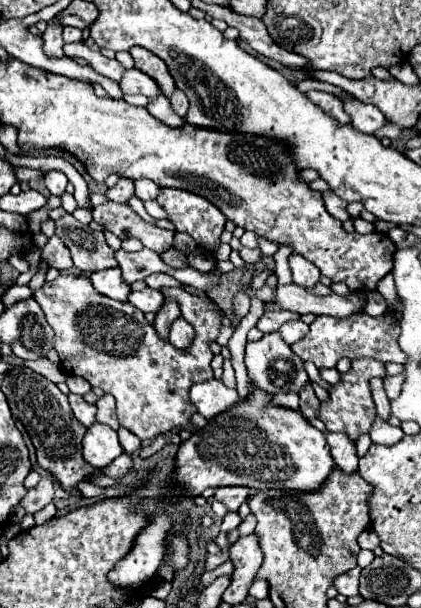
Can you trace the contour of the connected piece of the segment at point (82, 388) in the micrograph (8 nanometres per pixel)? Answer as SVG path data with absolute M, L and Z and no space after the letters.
M68 376L66 384L68 384L70 392L76 392L76 394L80 394L80 396L92 390L92 386L90 386L90 384L88 384L84 378L76 378L76 376Z

